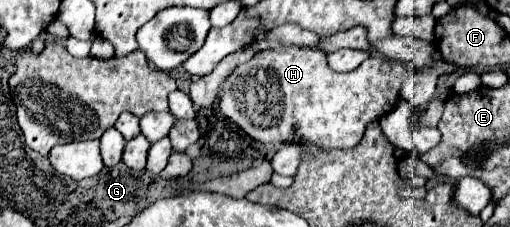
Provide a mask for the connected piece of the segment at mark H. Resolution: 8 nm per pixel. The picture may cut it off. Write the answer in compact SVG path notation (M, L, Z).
M290 45L280 51L260 51L248 63L236 67L220 89L220 109L252 139L264 145L284 147L288 143L310 143L320 149L348 149L360 143L368 123L380 121L384 115L392 113L400 101L410 103L412 96L401 92L402 75L404 65L382 55L368 57L350 73L336 73L330 69L324 51L316 47Z

